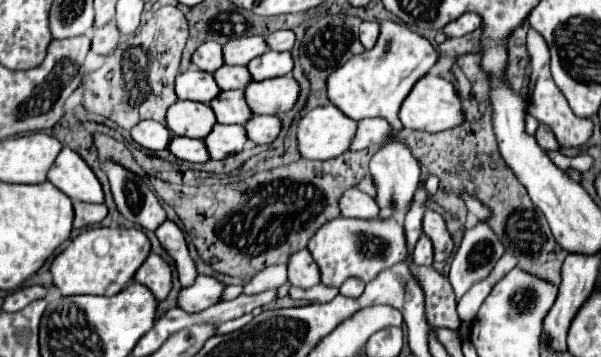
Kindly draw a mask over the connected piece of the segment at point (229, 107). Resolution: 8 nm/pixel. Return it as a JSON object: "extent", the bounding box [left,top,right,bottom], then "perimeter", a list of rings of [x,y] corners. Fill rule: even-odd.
{"extent":[210,89,252,125],"perimeter":[[[240,89],[222,91],[214,101],[210,101],[210,107],[214,109],[218,123],[224,123],[224,125],[230,125],[230,123],[244,125],[252,117],[250,107],[246,105],[244,91]]]}

